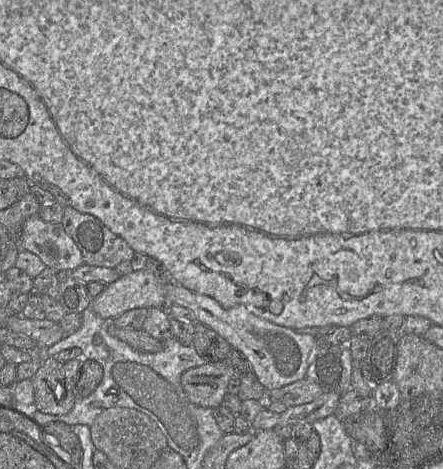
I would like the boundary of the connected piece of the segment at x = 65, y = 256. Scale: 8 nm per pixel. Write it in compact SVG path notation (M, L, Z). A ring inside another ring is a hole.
M39 214L23 224L20 249L38 256L56 271L73 270L84 264L81 250L61 223L47 222Z

